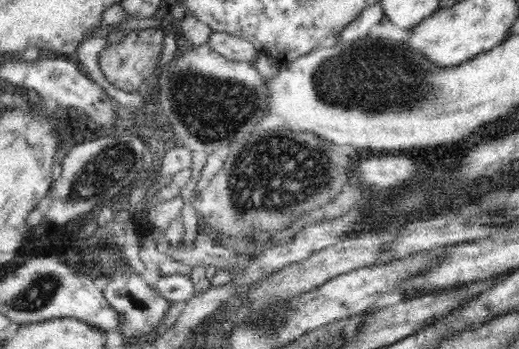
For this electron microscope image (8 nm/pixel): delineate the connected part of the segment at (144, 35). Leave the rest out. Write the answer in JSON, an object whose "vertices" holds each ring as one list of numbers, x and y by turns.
{"vertices":[[150,27,148,29,135,29,127,34,118,44,107,45,98,58,98,64,106,79,120,90,138,93,140,84,150,78,150,74,157,68,162,49,164,48,164,33,162,29]]}

